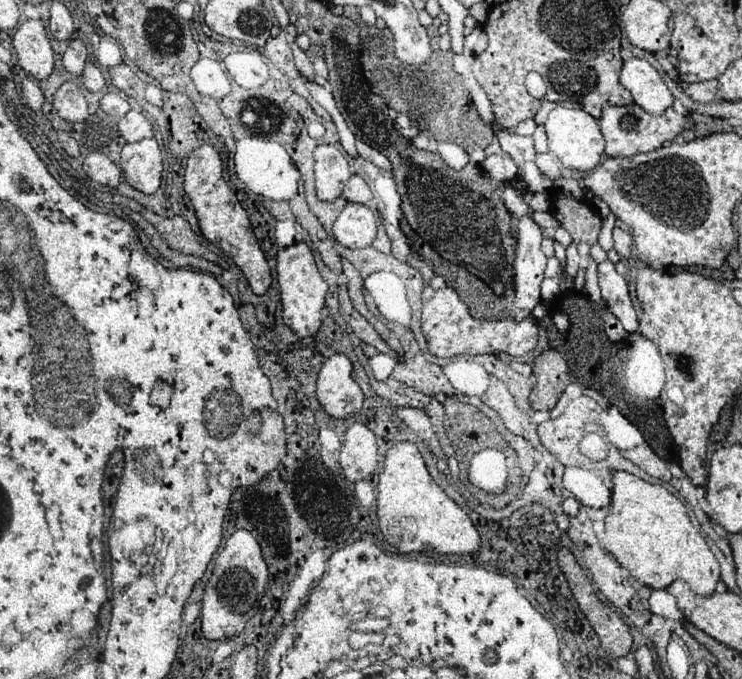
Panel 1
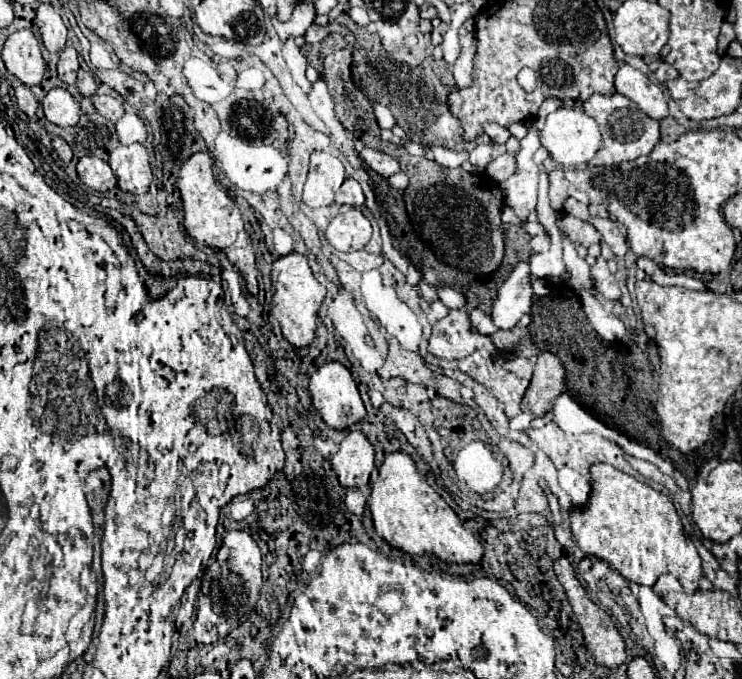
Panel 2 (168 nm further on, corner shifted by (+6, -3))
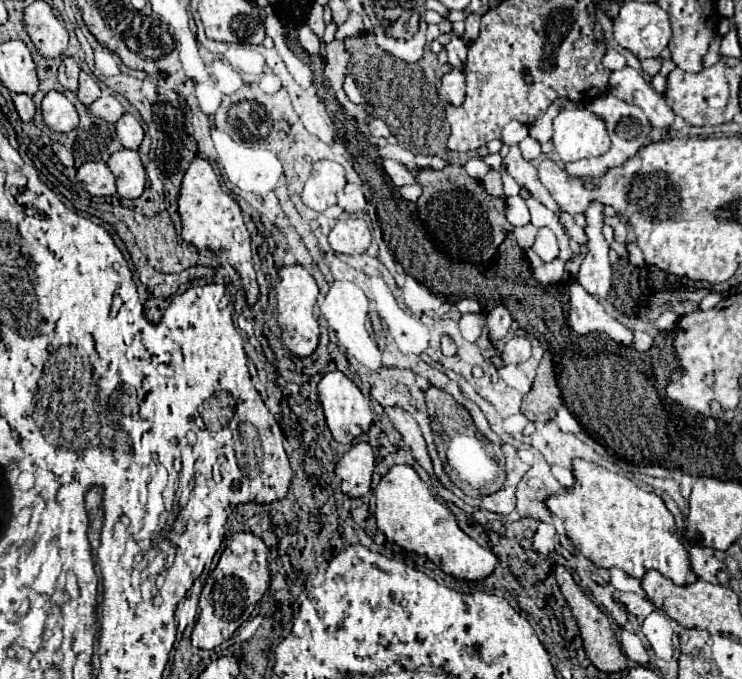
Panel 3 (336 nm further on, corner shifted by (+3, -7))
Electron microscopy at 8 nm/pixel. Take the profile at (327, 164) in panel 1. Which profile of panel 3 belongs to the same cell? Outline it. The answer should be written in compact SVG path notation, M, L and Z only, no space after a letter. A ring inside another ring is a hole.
M319 160L313 164L313 172L303 188L303 202L317 210L325 212L329 206L337 204L337 192L345 186L345 170L337 162Z

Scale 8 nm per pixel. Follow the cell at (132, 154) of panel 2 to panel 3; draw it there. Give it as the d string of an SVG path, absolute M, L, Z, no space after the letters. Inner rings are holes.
M119 150L107 160L109 170L117 180L117 194L121 198L139 198L145 188L145 168L137 150Z

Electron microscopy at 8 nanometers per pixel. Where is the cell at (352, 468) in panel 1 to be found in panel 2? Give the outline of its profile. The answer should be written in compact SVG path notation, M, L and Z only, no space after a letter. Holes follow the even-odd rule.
M350 430L340 450L332 456L332 470L346 488L366 486L374 470L374 448L370 440L362 432Z

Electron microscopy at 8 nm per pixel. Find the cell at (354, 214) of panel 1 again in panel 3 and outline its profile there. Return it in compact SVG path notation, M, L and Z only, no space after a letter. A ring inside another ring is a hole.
M365 218L339 220L329 234L329 244L339 254L363 254L371 244L371 228Z

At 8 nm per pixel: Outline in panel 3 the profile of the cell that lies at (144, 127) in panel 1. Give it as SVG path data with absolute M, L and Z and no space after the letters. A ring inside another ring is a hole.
M123 114L117 124L117 136L119 136L119 142L125 146L125 148L139 148L141 140L143 140L143 128L141 128L141 122L131 116L131 114Z

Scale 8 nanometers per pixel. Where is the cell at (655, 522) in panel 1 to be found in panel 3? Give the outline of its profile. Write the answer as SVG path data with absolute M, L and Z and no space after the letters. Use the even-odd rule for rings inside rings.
M581 458L573 460L573 476L575 484L561 494L547 496L545 506L551 510L553 516L563 520L569 540L583 556L587 556L599 568L615 566L633 578L643 578L647 570L657 570L675 584L687 584L687 574L691 572L689 554L681 542L681 536L677 534L673 514L665 508L663 500L655 492L643 492L629 478Z

